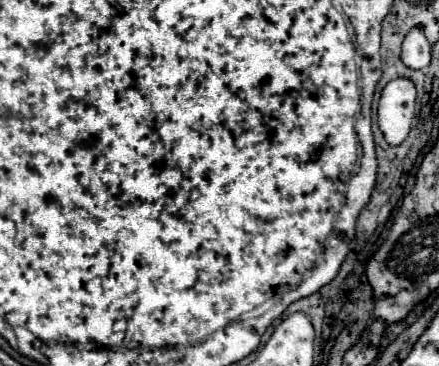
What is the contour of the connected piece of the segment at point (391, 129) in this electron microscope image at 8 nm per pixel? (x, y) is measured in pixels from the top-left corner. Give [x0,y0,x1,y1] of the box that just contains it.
[377,77,415,147]

